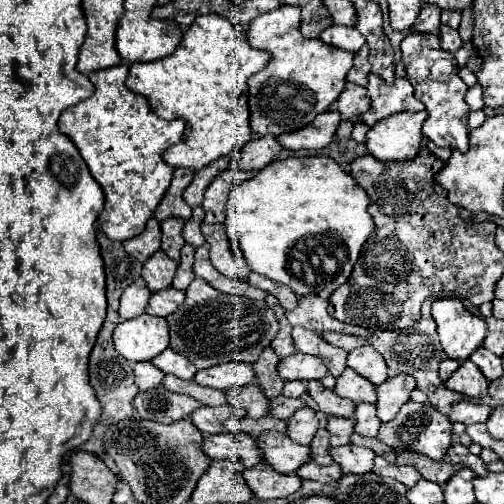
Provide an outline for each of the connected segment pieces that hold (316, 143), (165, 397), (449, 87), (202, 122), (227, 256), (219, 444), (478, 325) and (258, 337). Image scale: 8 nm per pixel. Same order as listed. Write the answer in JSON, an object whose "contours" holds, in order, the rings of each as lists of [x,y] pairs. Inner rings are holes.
{"contours":[[[[328,110],[316,116],[314,122],[308,124],[306,128],[278,136],[278,142],[286,150],[320,150],[334,140],[338,124],[340,124],[340,114],[336,110]]],[[[164,386],[138,392],[132,404],[132,408],[136,408],[136,414],[140,418],[164,422],[164,424],[172,424],[180,418],[186,418],[198,406],[200,406],[198,400],[184,394],[174,394]]],[[[408,34],[404,40],[402,40],[402,62],[404,62],[404,68],[406,68],[406,74],[408,74],[408,80],[410,84],[414,86],[414,96],[426,106],[426,112],[428,112],[428,118],[422,126],[422,134],[434,142],[436,146],[440,148],[456,148],[460,152],[466,152],[468,150],[468,104],[464,102],[464,94],[468,90],[468,86],[460,80],[458,76],[458,70],[456,70],[456,60],[450,52],[442,50],[440,48],[440,38],[434,36],[434,34]]],[[[204,14],[198,16],[190,28],[182,36],[182,44],[166,58],[160,58],[156,62],[138,62],[130,66],[130,74],[126,78],[126,86],[146,96],[152,112],[166,120],[182,120],[186,122],[186,132],[182,140],[176,146],[170,146],[164,152],[164,162],[172,168],[184,166],[184,168],[204,168],[210,162],[214,162],[220,156],[232,154],[234,150],[242,148],[250,136],[250,124],[248,124],[248,106],[246,106],[246,94],[242,92],[246,88],[246,80],[260,72],[268,64],[270,54],[254,50],[248,42],[244,32],[240,32],[226,16],[218,14]]],[[[202,224],[202,234],[206,242],[210,244],[210,262],[212,266],[234,280],[246,280],[250,274],[250,268],[246,262],[234,252],[224,224]]],[[[214,434],[204,438],[202,450],[210,460],[230,460],[252,468],[262,462],[256,440],[248,434]]],[[[454,296],[434,300],[432,318],[438,326],[442,350],[452,360],[466,360],[488,334],[486,322],[478,316],[472,316]]],[[[202,278],[192,280],[192,284],[186,288],[182,308],[170,314],[166,322],[170,328],[170,348],[186,356],[198,370],[234,360],[254,364],[260,352],[278,332],[276,316],[264,300],[218,292]]]]}

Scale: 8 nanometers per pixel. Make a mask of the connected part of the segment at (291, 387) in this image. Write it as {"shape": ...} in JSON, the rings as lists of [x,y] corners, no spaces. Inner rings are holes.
{"shape":[[[296,380],[296,382],[284,382],[284,388],[282,388],[282,396],[288,396],[288,398],[300,398],[302,394],[306,392],[306,384]]]}

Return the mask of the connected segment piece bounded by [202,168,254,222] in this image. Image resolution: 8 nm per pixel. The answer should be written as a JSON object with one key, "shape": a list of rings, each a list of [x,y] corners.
{"shape":[[[224,170],[220,176],[216,176],[216,180],[212,180],[212,184],[206,188],[204,194],[204,202],[202,208],[206,212],[204,222],[224,222],[226,220],[226,198],[230,194],[230,190],[252,178],[252,172],[244,172],[244,170]]]}

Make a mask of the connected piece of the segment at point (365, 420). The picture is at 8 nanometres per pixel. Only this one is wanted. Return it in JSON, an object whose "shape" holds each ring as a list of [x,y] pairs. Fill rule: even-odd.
{"shape":[[[358,404],[354,418],[356,418],[356,426],[354,426],[356,434],[360,434],[360,436],[376,436],[378,434],[380,420],[376,416],[374,404]]]}

